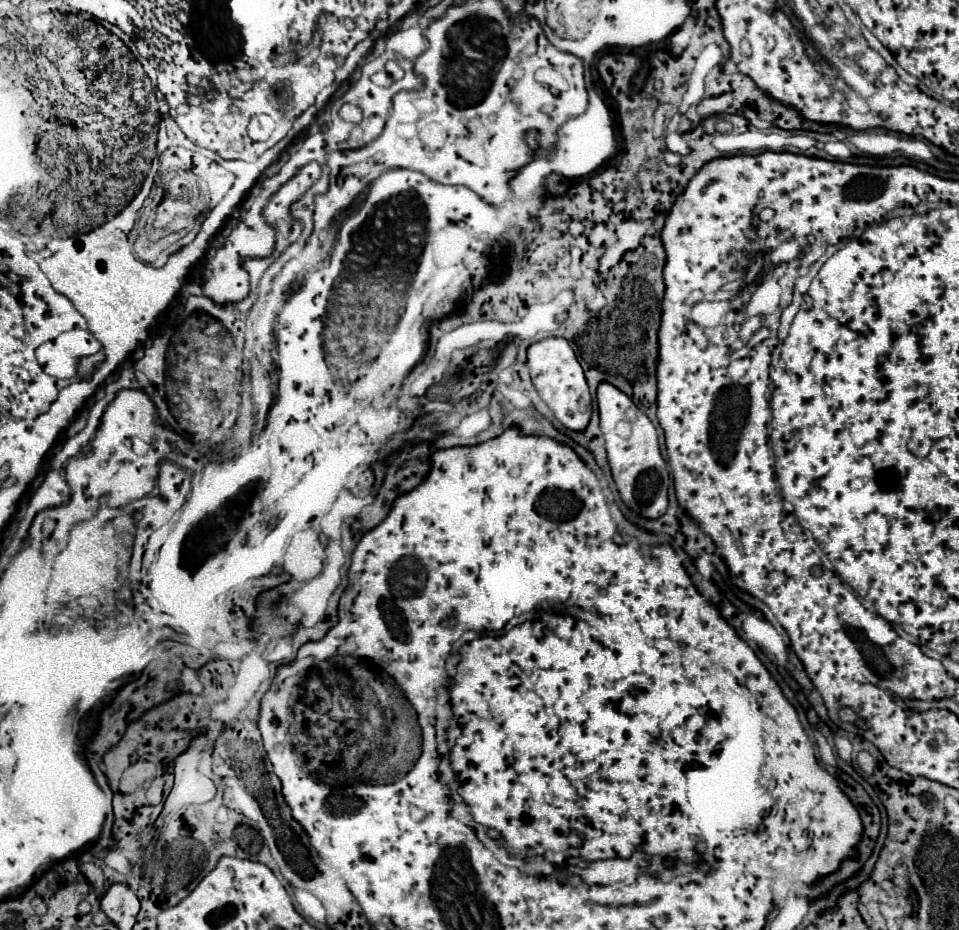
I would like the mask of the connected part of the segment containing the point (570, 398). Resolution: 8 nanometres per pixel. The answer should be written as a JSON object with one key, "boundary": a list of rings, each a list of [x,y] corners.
{"boundary":[[[546,338],[540,342],[534,342],[526,350],[528,354],[528,366],[530,366],[530,376],[534,382],[534,388],[542,396],[542,400],[550,406],[554,416],[562,422],[564,428],[570,430],[584,430],[590,412],[592,412],[592,398],[588,392],[588,384],[584,378],[584,372],[574,356],[574,350],[570,348],[568,340],[564,338]]]}

